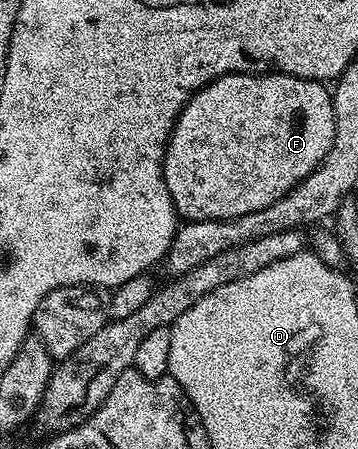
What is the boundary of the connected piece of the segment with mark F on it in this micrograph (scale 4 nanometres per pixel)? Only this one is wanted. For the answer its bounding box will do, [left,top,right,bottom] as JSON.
[163,73,335,221]

